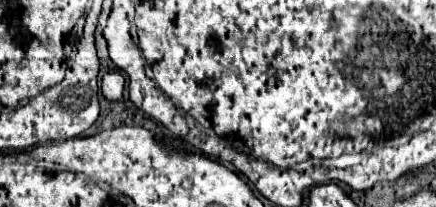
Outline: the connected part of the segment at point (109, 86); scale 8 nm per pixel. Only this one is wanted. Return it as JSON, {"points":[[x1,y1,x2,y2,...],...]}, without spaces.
{"points":[[106,72,102,76,102,94,108,100,120,100,122,98,122,90,124,90,124,78,120,72]]}

